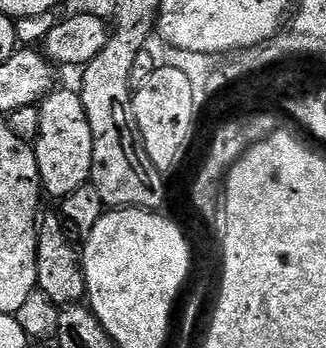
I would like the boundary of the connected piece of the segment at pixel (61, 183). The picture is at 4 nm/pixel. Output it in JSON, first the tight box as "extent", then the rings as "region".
{"extent":[33,88,93,199],"region":[[[56,88],[47,94],[39,102],[39,114],[41,115],[41,131],[33,143],[37,167],[39,168],[39,180],[42,188],[54,199],[62,199],[73,195],[83,185],[88,184],[91,179],[91,168],[93,167],[93,131],[89,131],[89,119],[85,115],[82,96],[71,89]]]}

